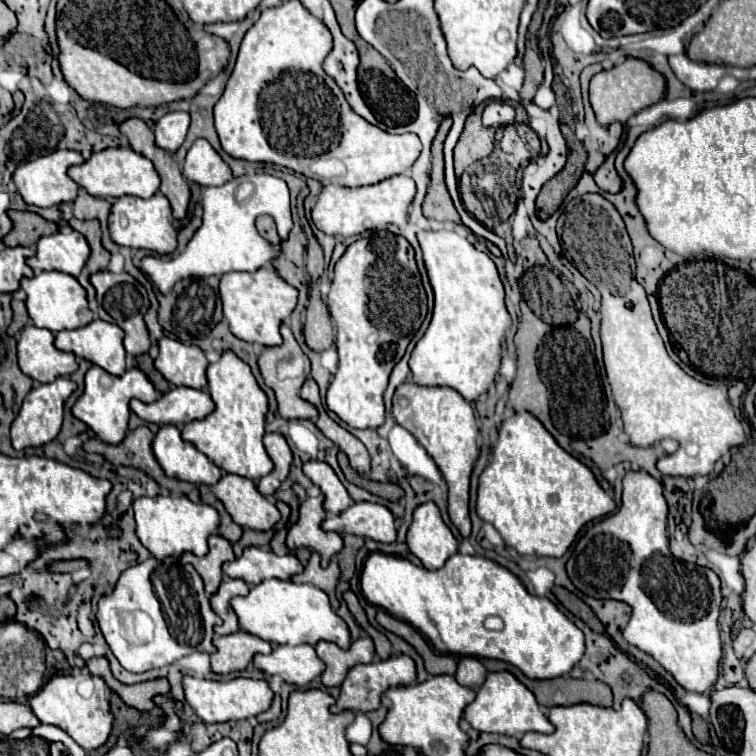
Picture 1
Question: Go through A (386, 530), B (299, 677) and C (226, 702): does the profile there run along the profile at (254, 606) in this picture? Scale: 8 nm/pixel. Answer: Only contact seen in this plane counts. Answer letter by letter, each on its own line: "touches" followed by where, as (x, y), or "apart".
A: apart
B: touches (294, 645)
C: apart

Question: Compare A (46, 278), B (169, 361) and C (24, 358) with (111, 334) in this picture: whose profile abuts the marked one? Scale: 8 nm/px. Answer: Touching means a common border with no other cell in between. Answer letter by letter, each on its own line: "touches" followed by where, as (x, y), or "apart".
A: touches (74, 328)
B: apart
C: touches (63, 350)

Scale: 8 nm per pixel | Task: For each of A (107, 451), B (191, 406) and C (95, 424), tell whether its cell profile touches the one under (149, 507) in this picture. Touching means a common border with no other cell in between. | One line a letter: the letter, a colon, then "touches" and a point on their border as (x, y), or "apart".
A: touches (185, 496)
B: apart
C: apart

